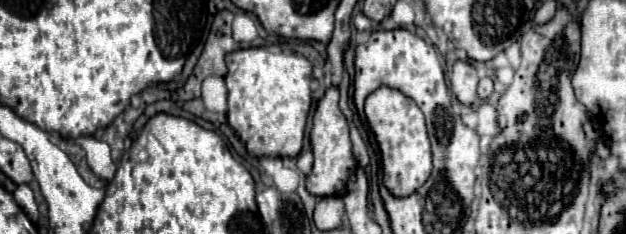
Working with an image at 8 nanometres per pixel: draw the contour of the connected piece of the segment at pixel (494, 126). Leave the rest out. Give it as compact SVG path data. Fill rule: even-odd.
M482 104L478 108L478 134L480 136L496 136L500 134L500 126L498 126L498 112L494 104Z

